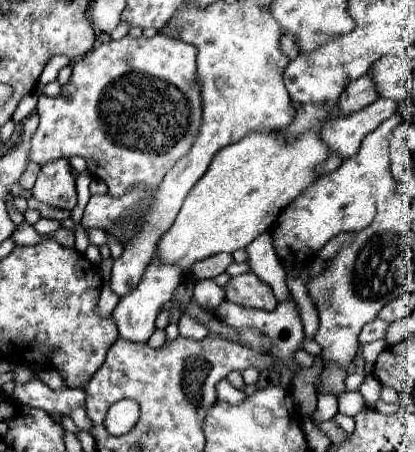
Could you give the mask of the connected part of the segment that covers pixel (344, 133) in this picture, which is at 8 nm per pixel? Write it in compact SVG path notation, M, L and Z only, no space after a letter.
M378 98L370 106L346 116L328 120L320 132L322 142L328 146L330 152L338 154L340 158L352 158L358 154L360 142L366 134L376 130L384 120L388 120L396 112L396 102Z

